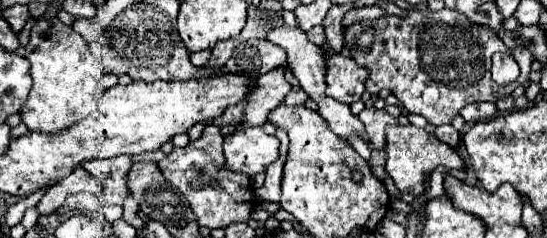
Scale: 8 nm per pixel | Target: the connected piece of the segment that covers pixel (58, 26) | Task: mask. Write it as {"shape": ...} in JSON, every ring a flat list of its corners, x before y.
{"shape":[[39,18,31,28,25,58,31,62,33,86,19,114,29,130,59,132,97,110,103,92,99,88,105,74,103,58,101,52,97,52,95,46,91,48,91,43,87,44,71,26,63,24,59,18]]}

